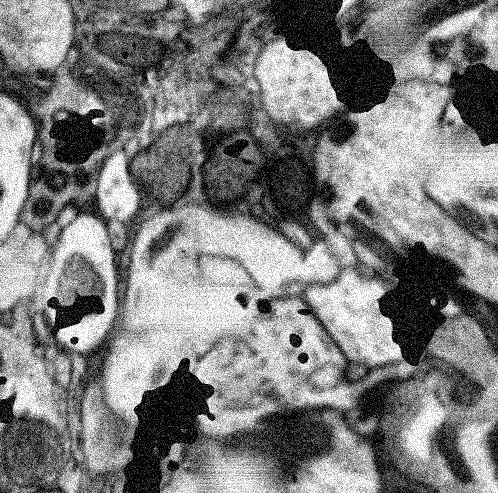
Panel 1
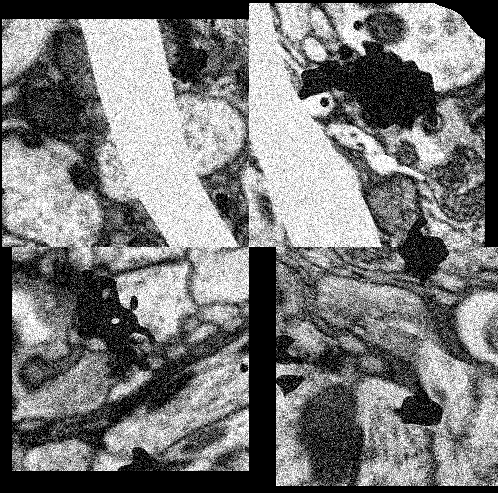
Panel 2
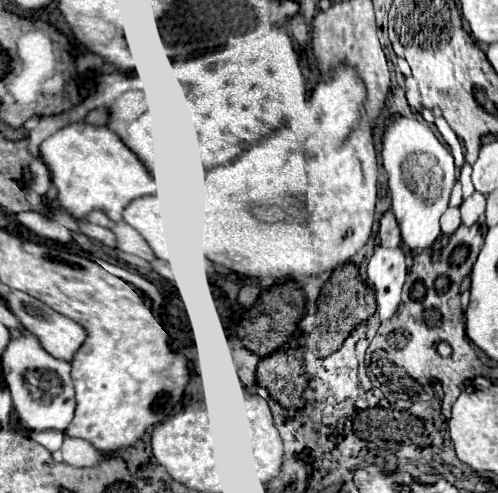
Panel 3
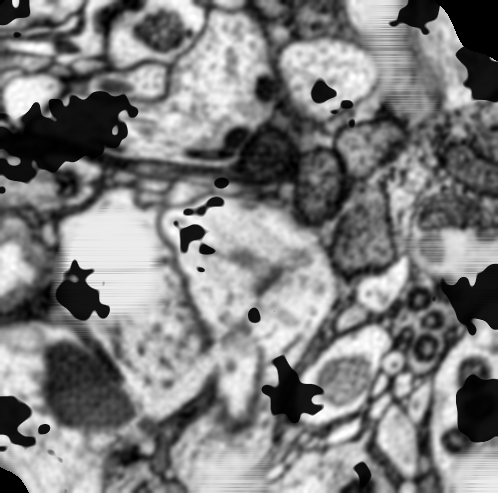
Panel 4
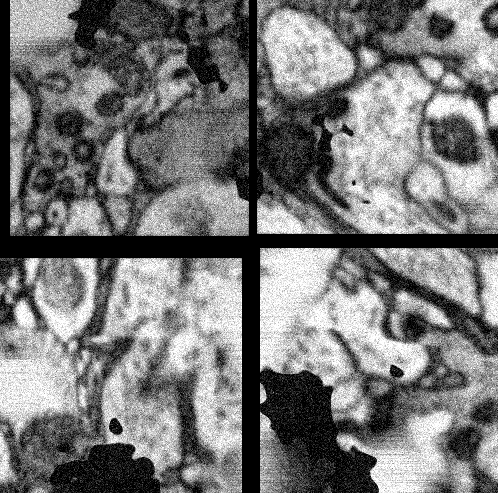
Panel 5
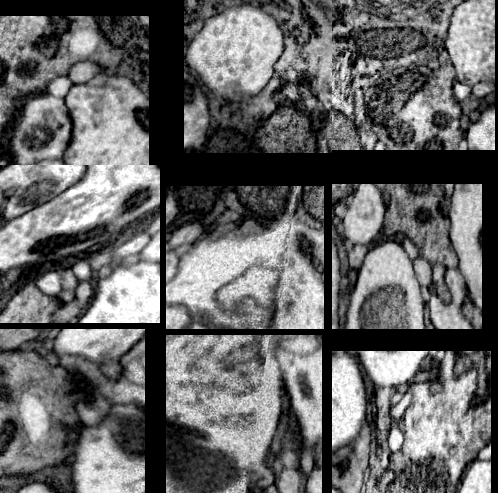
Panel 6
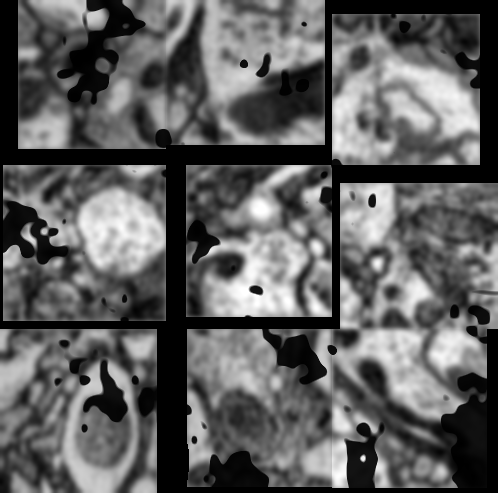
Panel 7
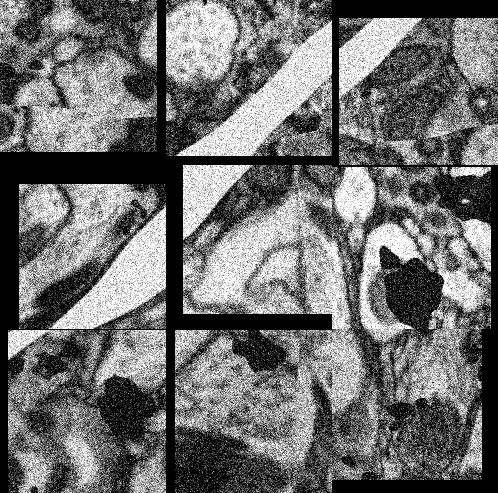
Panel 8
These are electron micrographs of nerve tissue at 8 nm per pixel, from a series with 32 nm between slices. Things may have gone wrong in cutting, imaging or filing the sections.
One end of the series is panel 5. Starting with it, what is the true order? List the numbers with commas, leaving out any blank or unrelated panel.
5, 4, 3, 2, 1, 8, 6, 7

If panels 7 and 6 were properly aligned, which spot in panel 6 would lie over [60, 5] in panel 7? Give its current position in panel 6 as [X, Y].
[107, 336]

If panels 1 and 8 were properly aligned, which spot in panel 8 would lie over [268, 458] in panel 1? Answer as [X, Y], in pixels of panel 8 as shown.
[236, 483]

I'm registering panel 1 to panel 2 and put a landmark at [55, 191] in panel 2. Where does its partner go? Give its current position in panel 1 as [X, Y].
[365, 153]

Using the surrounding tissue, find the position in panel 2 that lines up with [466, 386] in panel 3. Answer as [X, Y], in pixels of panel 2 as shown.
[477, 126]

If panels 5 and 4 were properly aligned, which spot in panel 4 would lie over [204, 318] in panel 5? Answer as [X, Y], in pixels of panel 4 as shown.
[218, 305]

